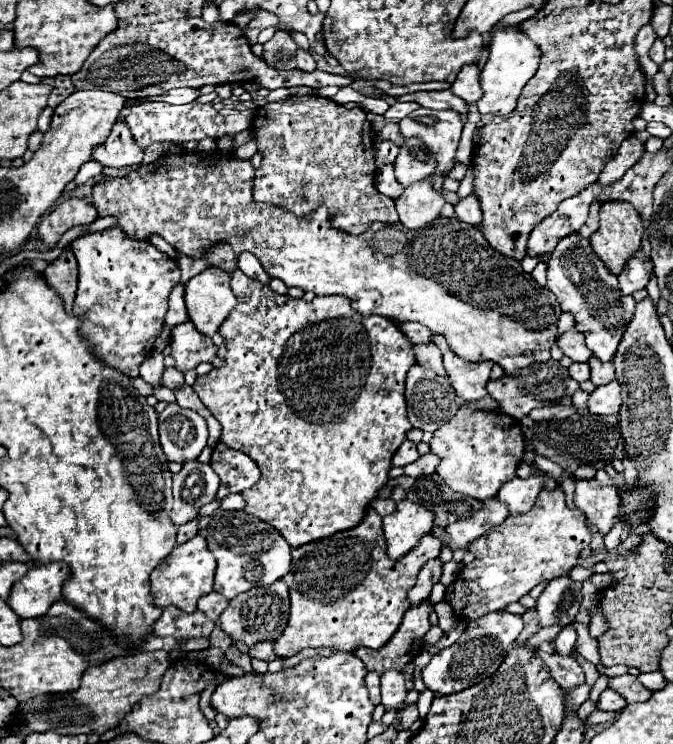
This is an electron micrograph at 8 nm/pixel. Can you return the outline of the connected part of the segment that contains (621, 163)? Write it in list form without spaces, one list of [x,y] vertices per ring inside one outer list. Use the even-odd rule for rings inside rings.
[[[636,136],[624,140],[618,154],[602,168],[598,182],[602,186],[614,184],[616,180],[620,180],[620,176],[624,176],[628,168],[632,168],[632,164],[636,164],[636,160],[640,160],[642,154],[644,154],[644,144]]]

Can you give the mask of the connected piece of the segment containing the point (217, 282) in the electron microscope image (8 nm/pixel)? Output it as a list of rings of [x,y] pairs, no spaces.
[[[208,268],[186,284],[186,310],[198,332],[214,336],[220,324],[236,306],[236,296],[230,290],[230,276],[220,268]]]

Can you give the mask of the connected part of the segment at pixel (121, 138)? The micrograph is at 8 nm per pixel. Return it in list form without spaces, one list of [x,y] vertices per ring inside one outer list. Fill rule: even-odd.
[[[118,120],[106,138],[106,142],[94,150],[92,158],[102,166],[110,168],[126,168],[126,166],[140,166],[142,164],[142,148],[130,136],[128,126]]]

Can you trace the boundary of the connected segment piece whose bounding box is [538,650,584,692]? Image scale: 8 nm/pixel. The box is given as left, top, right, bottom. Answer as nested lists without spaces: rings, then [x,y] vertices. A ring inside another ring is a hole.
[[[538,652],[538,656],[544,660],[544,664],[550,668],[552,678],[560,684],[564,692],[584,684],[584,672],[580,664],[574,660],[574,656],[560,656],[560,654],[548,654],[548,652]]]

